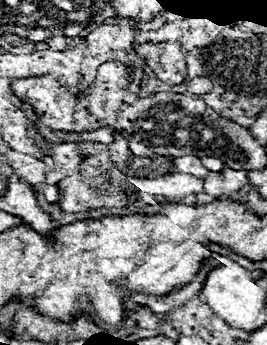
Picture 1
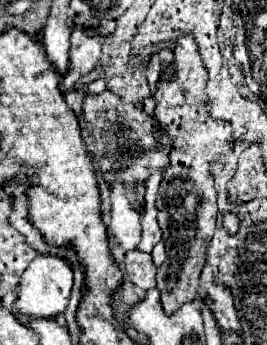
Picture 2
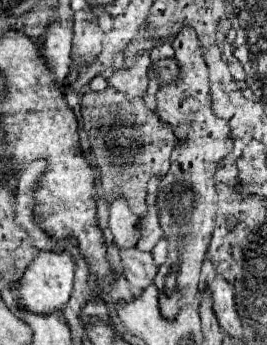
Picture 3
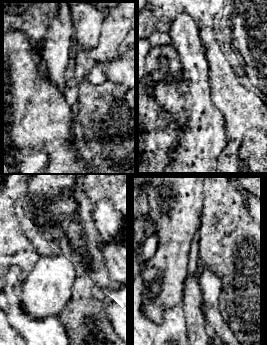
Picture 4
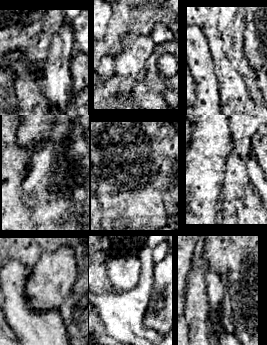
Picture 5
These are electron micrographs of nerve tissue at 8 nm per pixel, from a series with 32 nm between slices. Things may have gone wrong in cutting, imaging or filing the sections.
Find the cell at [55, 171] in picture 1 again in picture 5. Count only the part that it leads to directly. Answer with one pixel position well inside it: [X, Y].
[132, 64]

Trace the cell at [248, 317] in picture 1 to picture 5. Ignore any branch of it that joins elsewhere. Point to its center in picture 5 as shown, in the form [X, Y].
[55, 274]

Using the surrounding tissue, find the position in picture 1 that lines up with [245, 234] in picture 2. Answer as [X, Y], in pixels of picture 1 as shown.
[213, 73]

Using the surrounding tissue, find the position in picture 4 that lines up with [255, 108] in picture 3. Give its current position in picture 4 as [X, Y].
[254, 100]

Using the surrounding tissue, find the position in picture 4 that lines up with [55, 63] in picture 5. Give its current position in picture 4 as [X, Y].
[55, 50]

